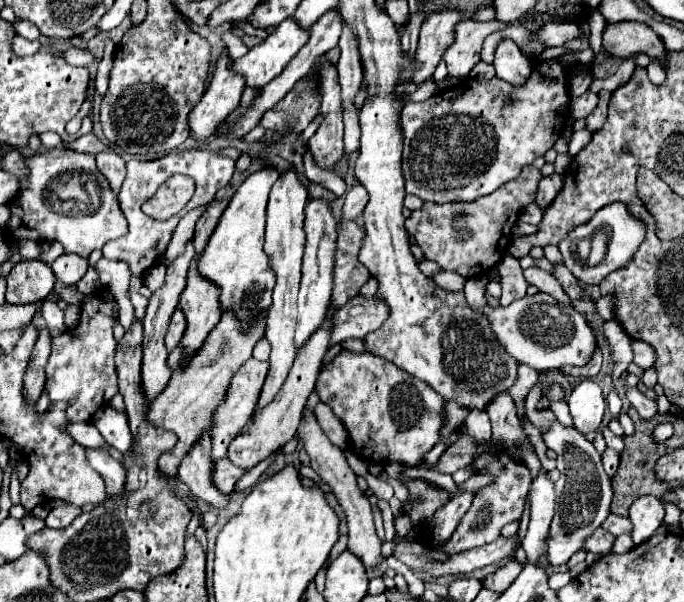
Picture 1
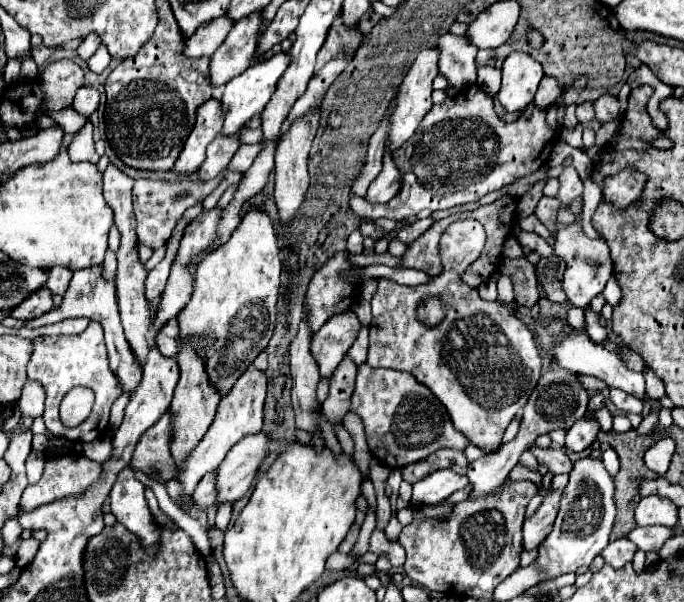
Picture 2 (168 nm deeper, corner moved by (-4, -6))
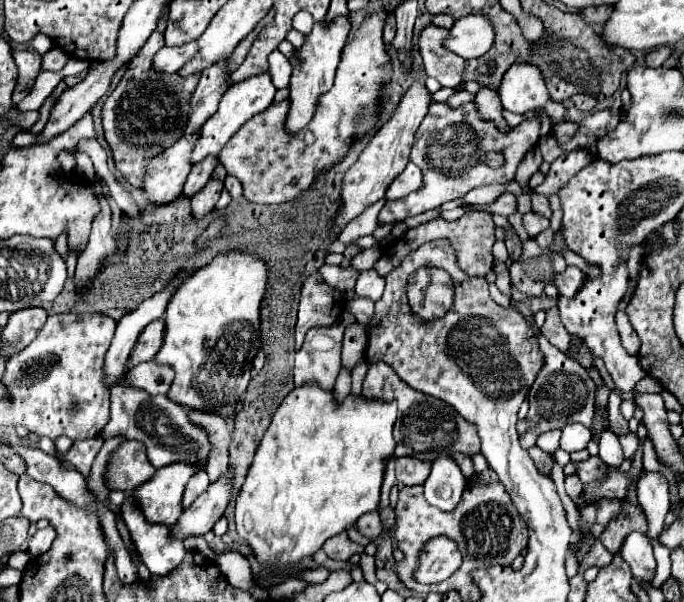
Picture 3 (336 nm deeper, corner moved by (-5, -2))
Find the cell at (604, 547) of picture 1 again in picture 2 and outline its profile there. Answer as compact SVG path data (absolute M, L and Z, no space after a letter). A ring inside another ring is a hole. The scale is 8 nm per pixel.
M621 538L621 540L609 542L609 546L601 552L601 556L613 568L623 568L625 564L629 564L633 560L635 552L637 552L637 546L629 538Z

